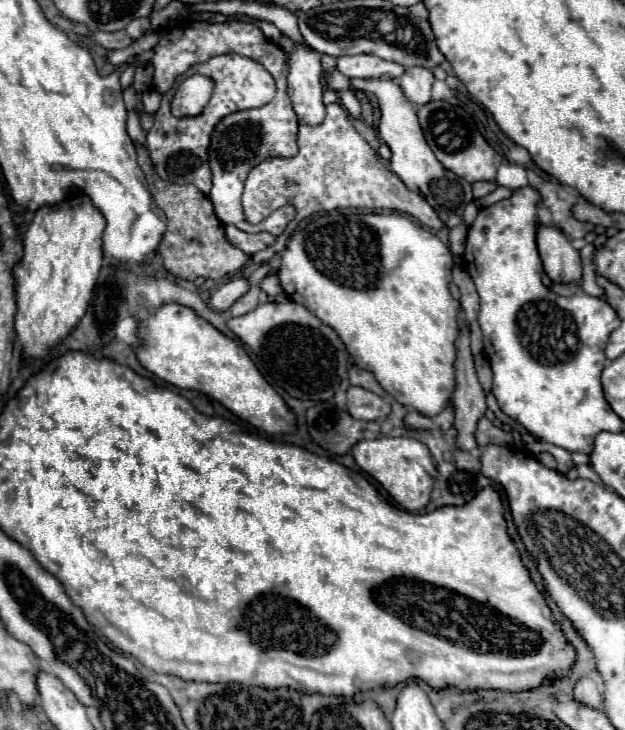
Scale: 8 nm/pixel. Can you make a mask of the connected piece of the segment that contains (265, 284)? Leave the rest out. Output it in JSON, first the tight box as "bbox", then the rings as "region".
{"bbox":[262,276,284,298],"region":[[[266,276],[266,278],[262,280],[262,290],[264,290],[270,298],[274,298],[274,296],[278,296],[278,294],[284,292],[284,290],[280,290],[280,280],[278,280],[278,276]]]}

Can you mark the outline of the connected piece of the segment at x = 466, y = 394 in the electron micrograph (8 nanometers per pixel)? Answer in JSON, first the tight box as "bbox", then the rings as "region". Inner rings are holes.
{"bbox":[452,330,486,450],"region":[[[466,330],[460,332],[456,350],[458,350],[458,360],[456,360],[458,386],[452,396],[452,406],[456,412],[454,428],[458,430],[456,446],[460,450],[472,450],[478,446],[474,434],[476,434],[478,420],[486,412],[486,398],[484,398],[484,390],[476,378],[472,354],[470,354],[470,338],[468,338]]]}

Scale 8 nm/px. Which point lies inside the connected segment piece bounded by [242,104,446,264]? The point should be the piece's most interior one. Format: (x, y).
(336, 168)

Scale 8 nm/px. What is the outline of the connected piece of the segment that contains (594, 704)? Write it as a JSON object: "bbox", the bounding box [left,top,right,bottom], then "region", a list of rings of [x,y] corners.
{"bbox":[574,678,602,710],"region":[[[582,678],[574,688],[574,700],[598,710],[602,706],[602,694],[598,682],[594,678]]]}

